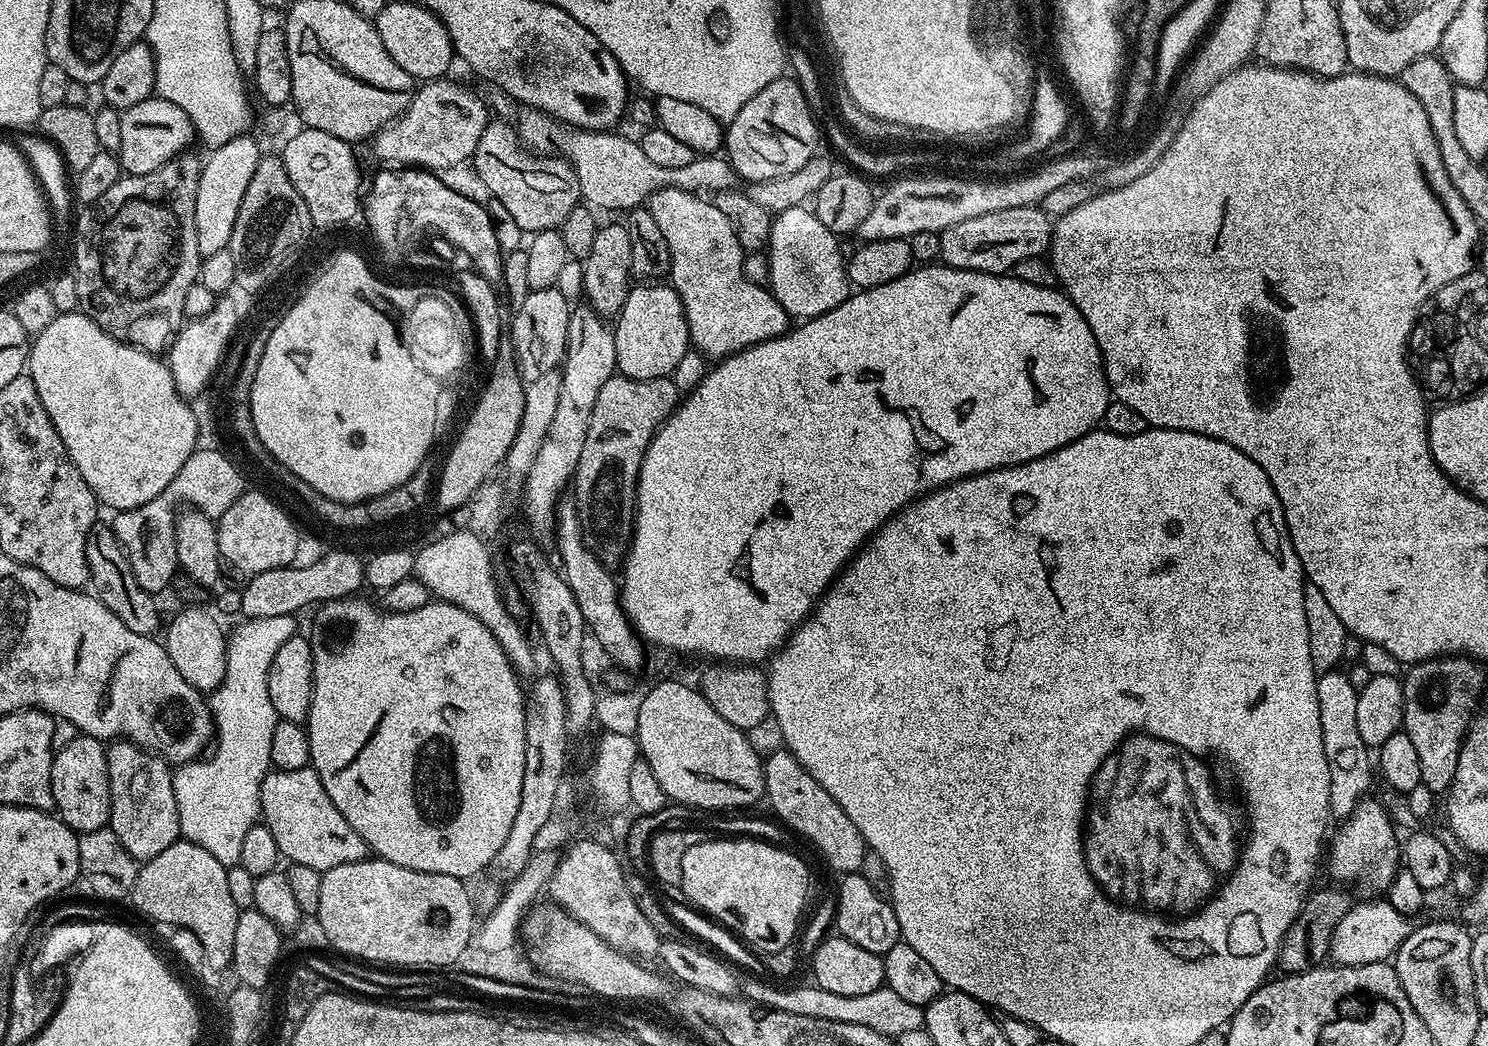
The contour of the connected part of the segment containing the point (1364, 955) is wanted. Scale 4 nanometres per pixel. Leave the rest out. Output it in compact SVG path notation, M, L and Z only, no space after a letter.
M1368 898L1365 904L1353 903L1352 908L1337 924L1329 942L1328 956L1333 965L1362 966L1391 961L1412 933L1413 921L1405 913L1394 910L1386 898Z

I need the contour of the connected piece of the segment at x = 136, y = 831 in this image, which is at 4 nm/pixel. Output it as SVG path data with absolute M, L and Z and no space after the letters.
M113 741L106 749L111 782L108 826L137 862L147 862L181 837L171 767L168 762L128 741Z

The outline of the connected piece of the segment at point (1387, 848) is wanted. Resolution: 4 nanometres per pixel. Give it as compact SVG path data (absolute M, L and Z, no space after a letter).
M1372 799L1361 800L1339 825L1340 829L1333 836L1331 833L1330 843L1326 848L1326 860L1328 856L1328 872L1337 885L1352 886L1350 884L1354 883L1357 893L1384 894L1401 867L1402 844L1398 836L1396 840L1398 832L1385 805L1380 800Z

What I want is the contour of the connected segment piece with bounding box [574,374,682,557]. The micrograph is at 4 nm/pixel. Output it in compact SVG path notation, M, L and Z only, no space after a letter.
M614 374L604 383L602 390L598 390L598 398L590 414L590 426L586 430L586 442L582 442L582 458L578 458L578 466L574 473L574 488L576 484L574 511L581 525L591 535L593 532L612 556L621 555L622 544L620 548L619 540L623 536L625 539L626 525L634 516L636 479L640 477L640 467L644 464L644 452L651 446L652 437L656 435L660 425L681 403L682 392L676 389L674 381L675 379L667 376L659 376L653 380L632 380L628 376Z

